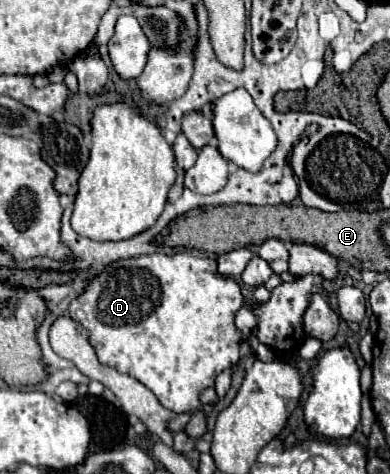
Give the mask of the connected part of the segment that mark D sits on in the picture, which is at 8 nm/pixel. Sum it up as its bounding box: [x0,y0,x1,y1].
[69,251,243,413]

